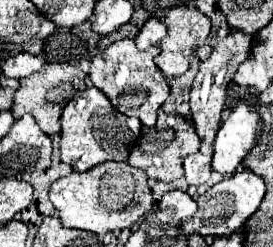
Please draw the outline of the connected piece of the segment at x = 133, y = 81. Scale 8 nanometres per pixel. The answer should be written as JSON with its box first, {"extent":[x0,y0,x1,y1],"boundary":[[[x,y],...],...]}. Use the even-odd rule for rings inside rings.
{"extent":[89,38,169,126],"boundary":[[[125,38],[117,40],[103,52],[99,52],[91,60],[91,70],[89,78],[95,88],[99,88],[109,102],[113,104],[115,110],[123,112],[125,116],[135,116],[141,120],[143,126],[155,126],[157,120],[157,110],[169,96],[169,84],[163,72],[155,66],[155,56],[159,56],[159,46],[151,46],[147,50],[137,50],[135,42]]]}

